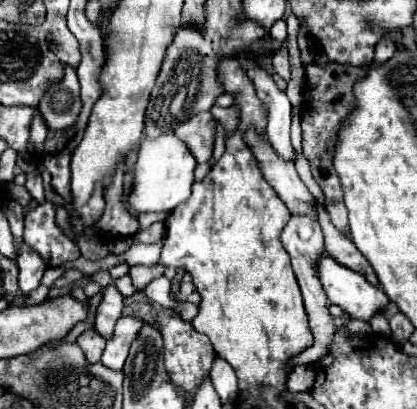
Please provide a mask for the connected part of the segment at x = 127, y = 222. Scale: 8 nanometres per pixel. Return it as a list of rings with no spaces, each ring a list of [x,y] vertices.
[[[120,164],[114,174],[114,182],[106,192],[106,210],[96,224],[96,228],[106,230],[110,236],[132,236],[138,230],[138,220],[132,216],[126,206],[120,202],[122,198],[122,180],[124,180],[126,166]]]

